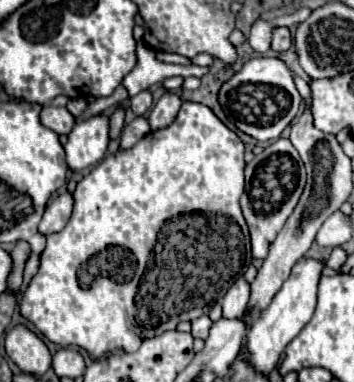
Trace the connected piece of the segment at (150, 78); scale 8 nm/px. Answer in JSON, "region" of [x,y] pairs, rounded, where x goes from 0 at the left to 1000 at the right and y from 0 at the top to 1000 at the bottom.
{"region":[[[390,110],[384,147],[390,147],[390,162],[384,162],[379,183],[362,199],[350,199],[350,209],[345,209],[345,225],[362,236],[367,257],[401,236],[418,236],[429,220],[458,215],[469,204],[486,204],[486,199],[514,199],[514,204],[559,199],[559,204],[571,204],[593,183],[588,173],[554,173],[554,168],[503,173],[503,168],[446,162],[429,126],[412,120],[407,110]]]}

